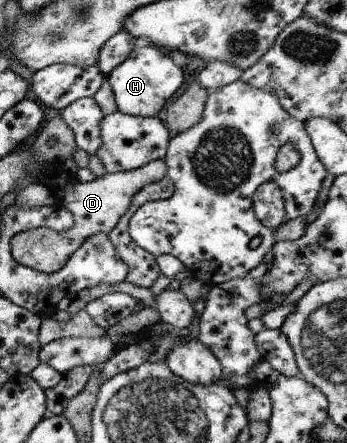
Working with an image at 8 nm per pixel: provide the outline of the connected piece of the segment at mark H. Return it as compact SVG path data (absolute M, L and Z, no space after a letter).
M152 46L134 48L124 63L109 75L118 111L138 117L156 117L183 81L182 63Z

